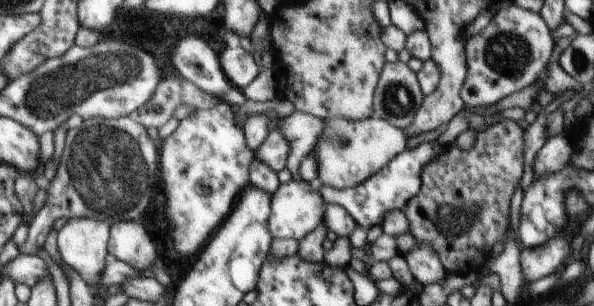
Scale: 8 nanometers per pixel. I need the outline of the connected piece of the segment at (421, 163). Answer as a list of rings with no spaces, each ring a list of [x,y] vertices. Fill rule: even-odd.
[[[438,140],[418,144],[412,150],[405,149],[401,154],[392,158],[392,161],[388,162],[388,165],[384,166],[379,172],[353,187],[335,189],[332,186],[320,185],[319,182],[315,184],[326,205],[339,204],[344,207],[358,226],[365,228],[367,231],[373,228],[381,230],[382,224],[390,212],[404,210],[407,203],[420,193],[423,184],[421,173],[424,166],[436,161],[447,149],[448,145],[442,146]]]

